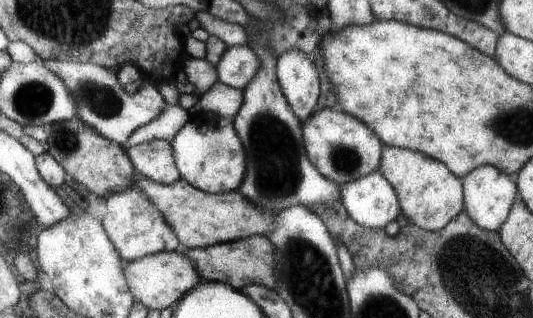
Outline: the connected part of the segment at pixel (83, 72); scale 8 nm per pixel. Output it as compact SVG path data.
M57 59L40 60L40 62L46 66L46 69L64 80L66 87L75 97L77 116L94 127L106 139L120 145L124 145L136 129L159 118L169 108L157 85L150 79L144 79L142 87L135 94L123 90L117 82L117 73L127 64L105 68L91 63L74 63Z

